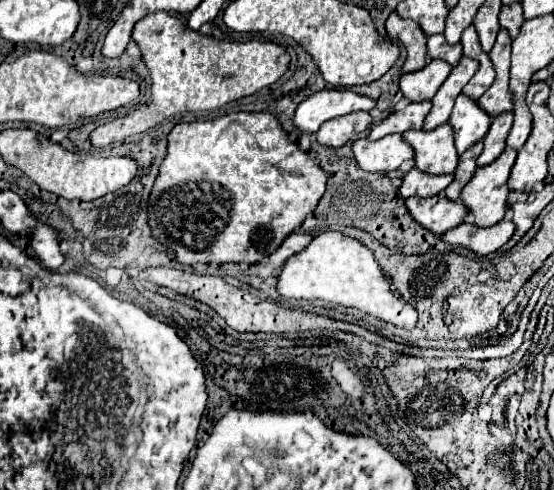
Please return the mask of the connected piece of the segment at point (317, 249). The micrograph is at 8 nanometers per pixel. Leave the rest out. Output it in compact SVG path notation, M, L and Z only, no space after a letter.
M338 231L320 233L304 251L290 257L278 275L278 291L288 299L322 299L344 307L356 307L402 329L414 329L418 321L418 311L390 289L372 251L358 239Z

